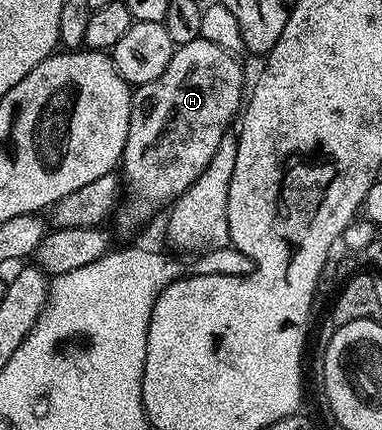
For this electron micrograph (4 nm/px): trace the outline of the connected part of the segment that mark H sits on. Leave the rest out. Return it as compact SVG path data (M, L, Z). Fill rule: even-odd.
M201 39L192 43L184 43L175 48L172 59L168 63L168 67L164 71L164 75L160 75L156 79L152 79L152 83L144 83L137 86L133 90L130 99L130 122L128 123L128 139L124 143L124 151L120 162L120 177L124 182L124 196L121 198L120 204L112 214L112 221L115 221L120 228L126 233L134 233L141 227L145 221L150 221L154 217L157 209L165 210L167 206L173 203L182 193L188 191L200 174L208 167L212 161L213 155L220 144L221 137L231 130L230 123L239 116L240 110L244 105L244 89L242 93L242 65L235 54L224 51L220 47L216 47L216 43L208 43Z

